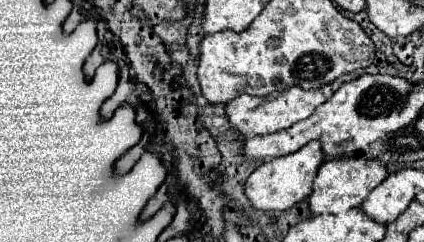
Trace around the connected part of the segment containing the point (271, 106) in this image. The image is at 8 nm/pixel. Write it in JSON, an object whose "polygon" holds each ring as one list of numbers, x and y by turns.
{"polygon":[[286,88,286,92,280,92,276,98,274,96,250,96,250,94,238,94,236,100,230,100,226,104,226,116,230,120,230,126,244,134,244,136,256,136,256,134,270,134,278,132,284,128,290,128,298,120,308,118,316,106,324,102,322,90,302,90,302,88]]}

